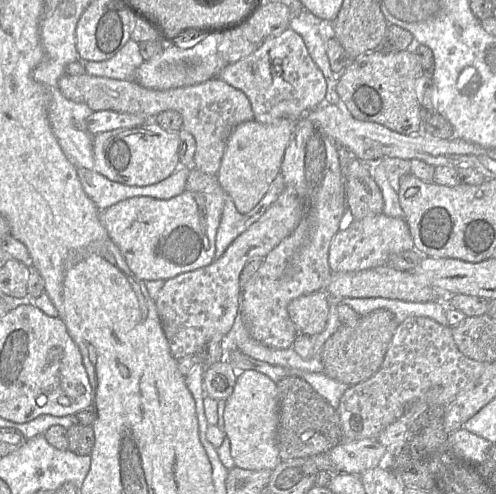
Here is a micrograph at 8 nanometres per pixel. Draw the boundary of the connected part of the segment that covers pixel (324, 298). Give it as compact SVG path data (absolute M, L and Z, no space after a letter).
M325 291L301 295L288 304L287 312L298 333L318 334L327 323L328 295Z

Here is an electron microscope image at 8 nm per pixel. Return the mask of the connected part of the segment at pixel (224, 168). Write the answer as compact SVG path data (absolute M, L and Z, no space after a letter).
M253 119L239 124L229 136L217 178L224 192L234 200L239 212L252 210L280 173L283 155L297 122L298 120L281 119L263 124Z

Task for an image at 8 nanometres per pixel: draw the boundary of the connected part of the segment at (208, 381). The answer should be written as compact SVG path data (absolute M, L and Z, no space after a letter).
M219 361L209 366L204 374L205 394L218 400L226 400L232 393L236 383L238 371L229 363Z

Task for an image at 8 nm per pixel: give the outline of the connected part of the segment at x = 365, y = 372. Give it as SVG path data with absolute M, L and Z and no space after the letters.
M385 309L362 315L354 324L341 325L323 346L321 360L324 374L349 386L367 380L381 367L398 325L395 315Z

